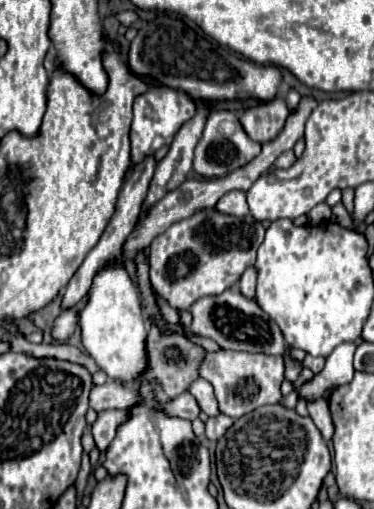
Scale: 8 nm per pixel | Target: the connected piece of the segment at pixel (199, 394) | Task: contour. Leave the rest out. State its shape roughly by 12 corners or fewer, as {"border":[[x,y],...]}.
{"border":[[198,378],[190,392],[196,396],[202,412],[218,416],[218,402],[212,384]]}

